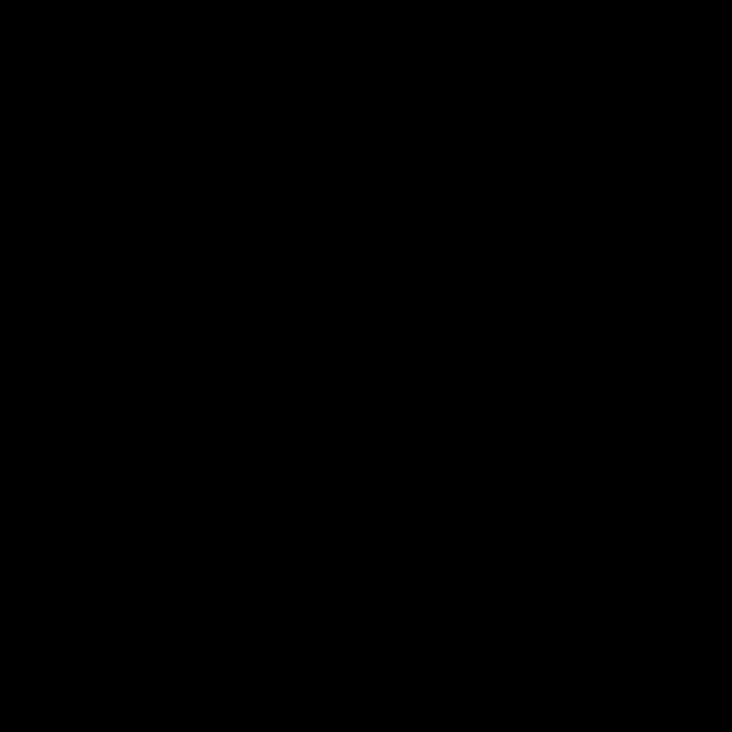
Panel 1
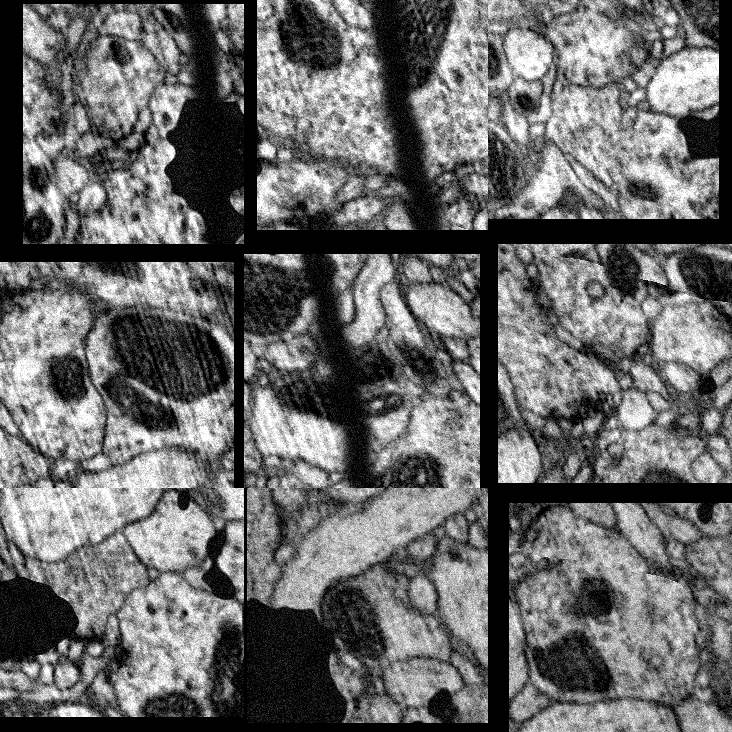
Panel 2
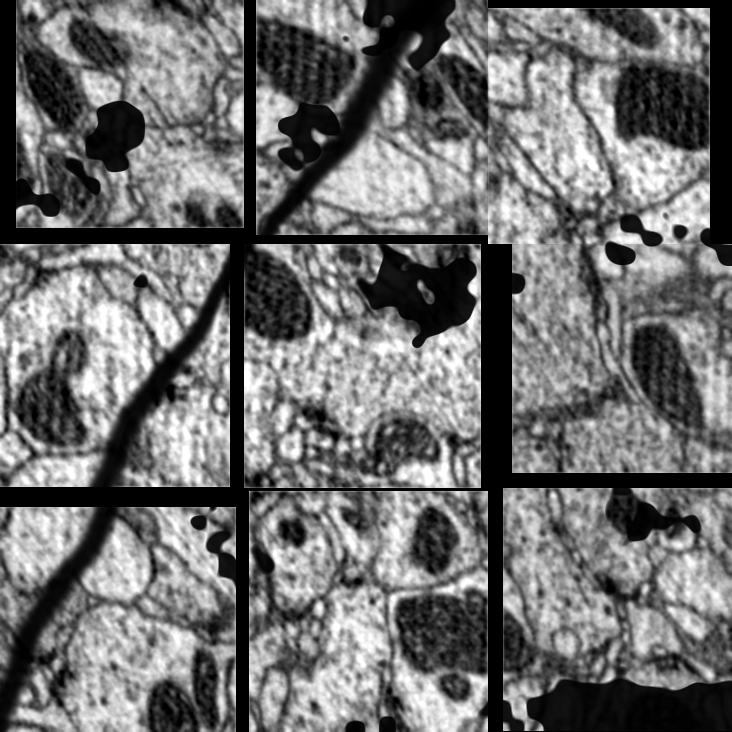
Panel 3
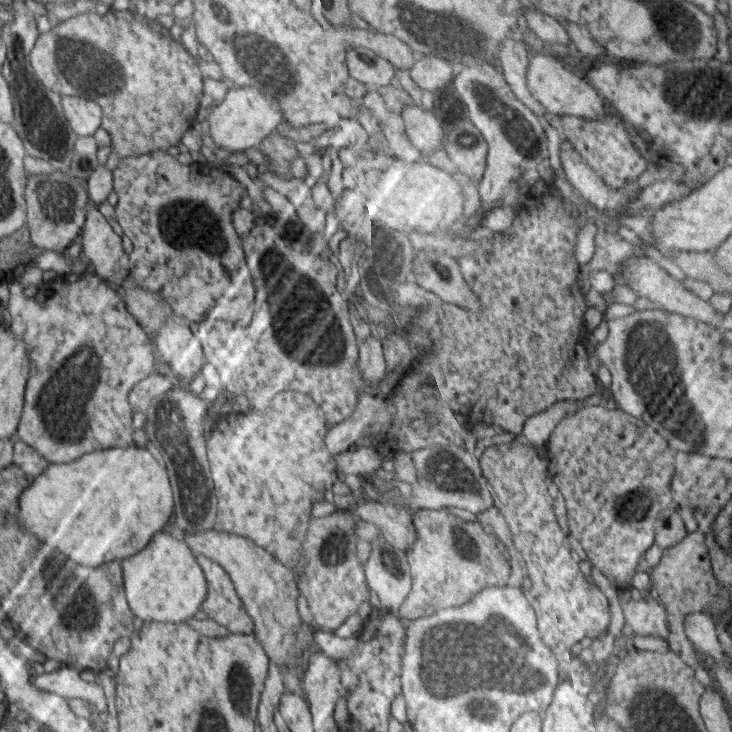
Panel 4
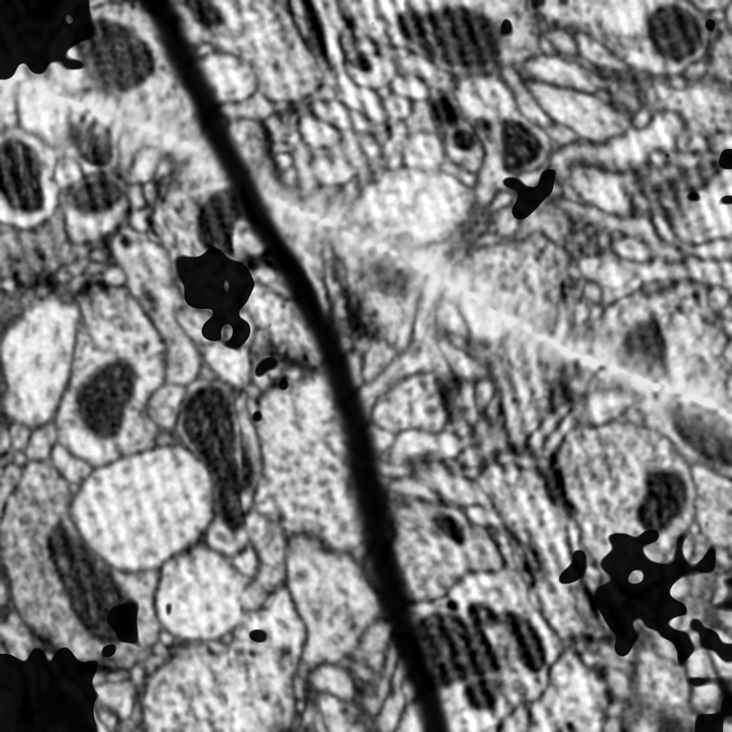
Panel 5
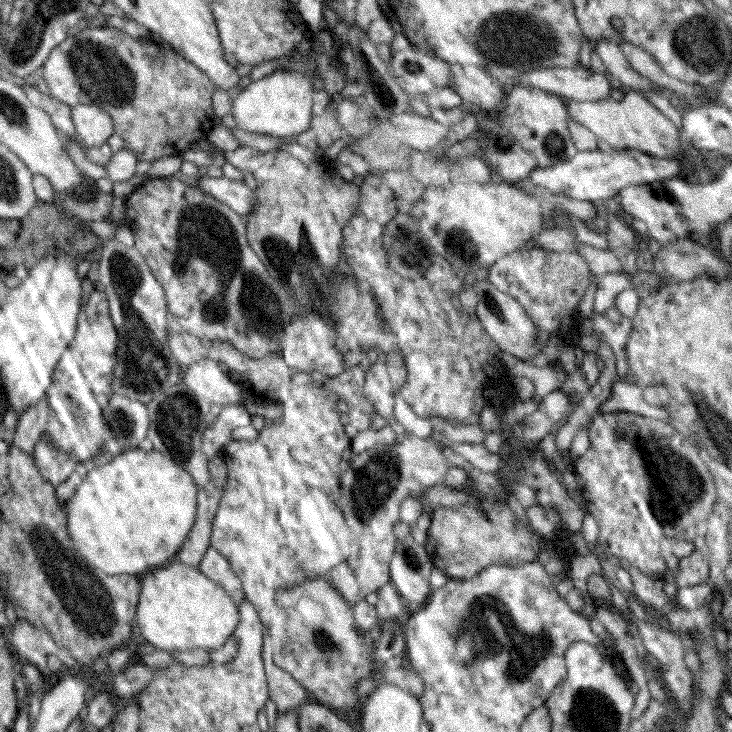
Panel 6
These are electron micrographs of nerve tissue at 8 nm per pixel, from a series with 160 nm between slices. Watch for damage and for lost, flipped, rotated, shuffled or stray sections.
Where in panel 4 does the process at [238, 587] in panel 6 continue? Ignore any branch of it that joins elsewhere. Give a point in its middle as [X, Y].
[223, 604]

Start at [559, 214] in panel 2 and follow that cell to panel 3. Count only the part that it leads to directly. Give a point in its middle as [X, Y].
[122, 286]

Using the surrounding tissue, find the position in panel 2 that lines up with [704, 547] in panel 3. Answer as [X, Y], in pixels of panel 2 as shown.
[711, 311]

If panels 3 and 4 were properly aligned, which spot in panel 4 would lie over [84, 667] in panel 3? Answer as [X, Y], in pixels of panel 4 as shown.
[121, 677]

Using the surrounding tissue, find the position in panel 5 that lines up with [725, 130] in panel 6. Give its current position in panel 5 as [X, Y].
[705, 127]

